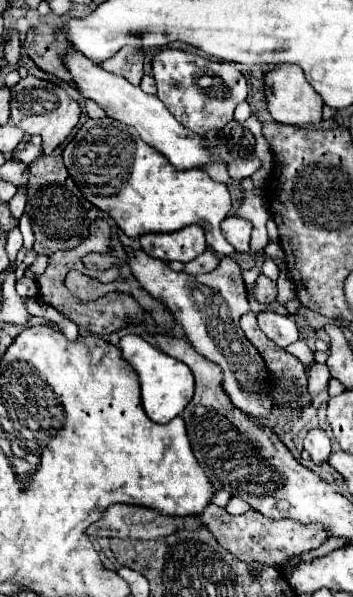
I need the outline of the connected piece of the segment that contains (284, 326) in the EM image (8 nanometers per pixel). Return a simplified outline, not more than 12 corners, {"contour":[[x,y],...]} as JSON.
{"contour":[[257,313],[261,331],[279,347],[299,339],[285,315]]}

